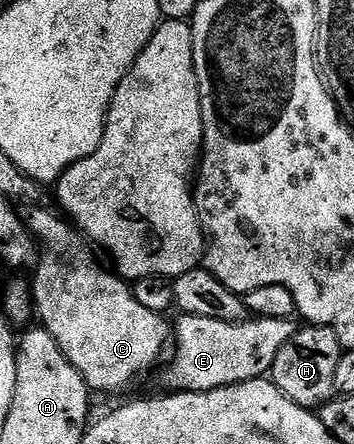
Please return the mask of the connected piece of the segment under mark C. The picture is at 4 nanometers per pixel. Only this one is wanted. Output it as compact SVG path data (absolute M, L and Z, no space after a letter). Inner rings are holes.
M35 208L25 221L35 237L36 243L42 247L39 264L33 271L33 297L35 314L44 330L57 340L57 348L65 352L69 364L81 372L87 389L92 392L100 390L103 394L115 394L126 388L130 382L147 374L159 362L163 349L168 349L173 338L173 330L167 326L167 318L162 314L149 312L149 308L135 298L134 289L118 273L106 270L99 263L96 247L62 213L53 214L49 210Z

